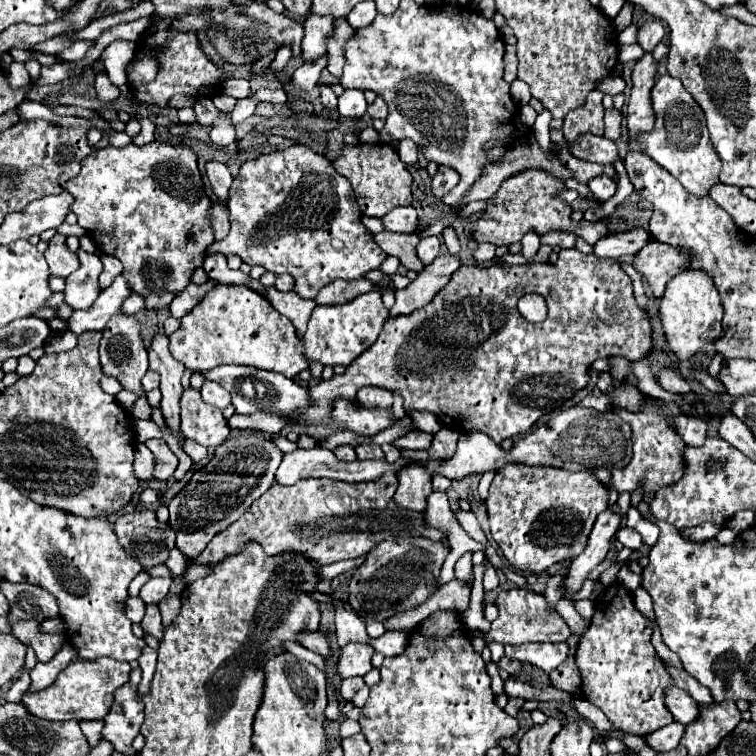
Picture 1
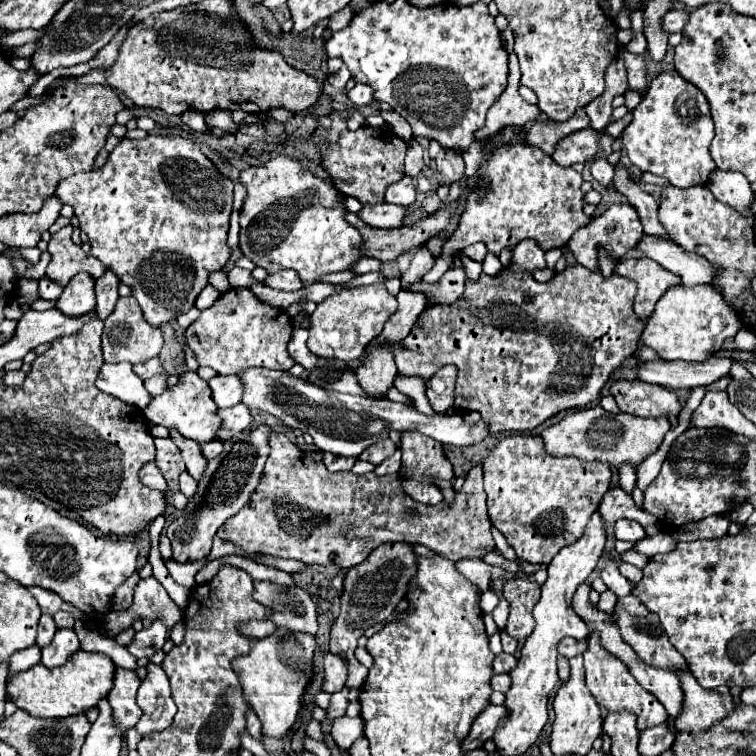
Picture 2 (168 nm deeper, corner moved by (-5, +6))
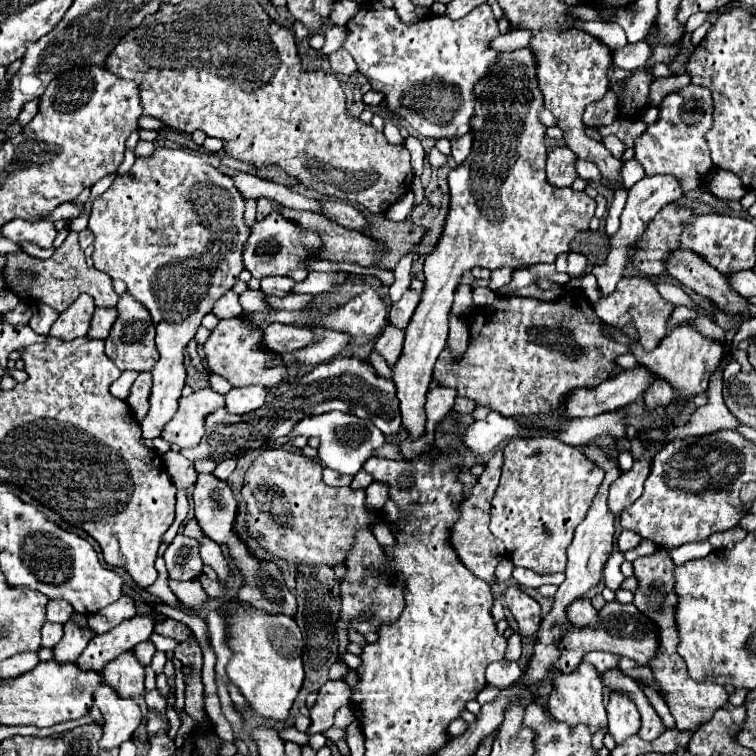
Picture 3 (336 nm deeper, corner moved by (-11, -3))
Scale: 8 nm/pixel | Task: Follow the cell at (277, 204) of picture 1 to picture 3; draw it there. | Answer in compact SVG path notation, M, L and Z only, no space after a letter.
M269 214L265 220L255 222L251 226L251 236L247 240L245 252L243 252L243 262L245 270L251 272L253 278L265 278L265 276L285 276L291 270L303 268L303 262L311 260L311 252L315 252L321 244L321 238L315 232L303 232L299 226L295 226L291 220L279 216L279 214Z

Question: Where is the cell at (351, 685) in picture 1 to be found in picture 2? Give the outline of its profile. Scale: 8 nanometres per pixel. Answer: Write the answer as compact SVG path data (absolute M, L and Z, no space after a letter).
M344 687L341 691L331 695L330 706L327 708L328 719L339 718L345 715L349 704L350 689Z

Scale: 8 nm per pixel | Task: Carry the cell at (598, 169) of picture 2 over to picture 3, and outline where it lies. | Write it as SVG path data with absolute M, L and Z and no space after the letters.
M577 158L577 160L575 160L575 170L577 170L579 178L583 178L583 180L587 180L587 182L591 182L591 184L599 184L599 180L601 180L599 168L597 168L593 162L589 162L589 160Z

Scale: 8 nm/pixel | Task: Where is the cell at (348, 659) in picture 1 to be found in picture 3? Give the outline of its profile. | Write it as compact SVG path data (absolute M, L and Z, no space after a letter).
M337 680L337 682L327 682L321 690L319 690L319 698L317 702L309 708L309 718L311 718L311 726L307 730L307 736L315 734L315 732L325 732L333 726L333 716L337 712L337 708L341 708L343 704L349 704L351 700L351 688L345 680Z

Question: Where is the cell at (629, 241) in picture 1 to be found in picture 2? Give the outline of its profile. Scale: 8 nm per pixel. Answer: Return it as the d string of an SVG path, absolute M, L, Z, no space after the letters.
M643 233L639 243L633 247L633 253L641 257L649 257L659 265L663 265L665 269L681 275L681 283L685 285L711 283L715 273L715 269L703 257L681 249L681 245L673 241L665 241L663 237L655 237L647 233Z

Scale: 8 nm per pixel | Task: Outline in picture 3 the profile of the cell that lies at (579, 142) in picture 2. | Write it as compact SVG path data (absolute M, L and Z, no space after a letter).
M567 146L563 148L553 148L547 156L547 182L551 182L551 186L571 186L577 178L575 174L575 154L571 154L571 150Z

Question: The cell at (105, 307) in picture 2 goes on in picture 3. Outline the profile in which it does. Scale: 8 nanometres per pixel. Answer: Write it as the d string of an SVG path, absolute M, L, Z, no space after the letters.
M95 308L87 338L89 340L105 340L109 336L109 330L111 330L115 318L117 318L117 310L115 308L107 308L107 310Z

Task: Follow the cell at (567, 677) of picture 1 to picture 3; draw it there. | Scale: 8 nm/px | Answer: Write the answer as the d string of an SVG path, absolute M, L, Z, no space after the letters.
M607 602L599 610L599 624L595 628L573 626L573 624L567 626L567 632L559 640L559 650L561 650L561 656L555 662L555 668L563 674L573 672L589 650L609 650L611 654L627 656L639 664L647 664L657 652L657 636L655 636L655 626L651 626L649 618L639 614L639 610L633 604Z

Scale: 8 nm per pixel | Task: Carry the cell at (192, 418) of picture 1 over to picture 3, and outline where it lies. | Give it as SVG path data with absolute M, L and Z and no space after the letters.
M205 388L197 390L187 398L179 400L177 414L167 422L161 438L179 446L179 448L191 448L197 446L203 438L203 418L211 414L211 410L223 408L225 396Z

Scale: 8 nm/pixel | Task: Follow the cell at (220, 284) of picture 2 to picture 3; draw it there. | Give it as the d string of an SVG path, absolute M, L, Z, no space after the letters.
M229 290L223 298L219 298L219 300L215 302L213 310L211 310L211 314L215 314L219 320L237 318L237 316L241 316L241 312L243 312L243 308L241 308L241 304L239 304L239 296L237 296L233 290Z

